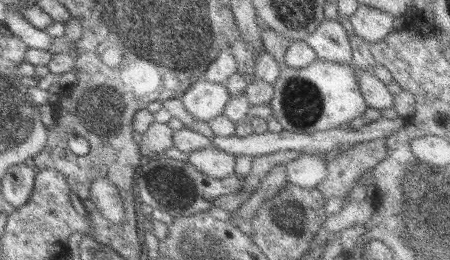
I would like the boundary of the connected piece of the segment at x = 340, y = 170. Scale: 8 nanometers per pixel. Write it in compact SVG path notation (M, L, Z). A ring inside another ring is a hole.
M380 137L372 141L364 141L356 144L340 155L328 160L326 164L326 177L315 187L326 200L345 199L356 185L356 181L364 175L365 170L373 168L387 156L387 137Z

